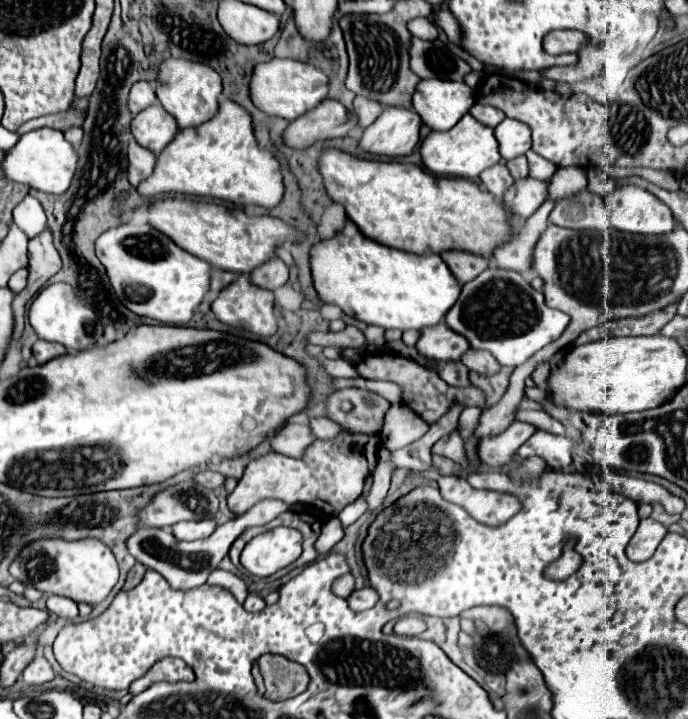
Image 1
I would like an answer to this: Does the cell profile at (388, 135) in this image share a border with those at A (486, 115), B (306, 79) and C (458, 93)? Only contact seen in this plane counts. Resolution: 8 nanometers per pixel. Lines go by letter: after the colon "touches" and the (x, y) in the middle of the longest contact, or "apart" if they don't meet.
A: apart
B: apart
C: touches (417, 113)

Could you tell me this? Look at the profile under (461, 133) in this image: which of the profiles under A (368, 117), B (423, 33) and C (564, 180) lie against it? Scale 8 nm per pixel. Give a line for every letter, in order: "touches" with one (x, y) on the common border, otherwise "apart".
A: apart
B: apart
C: apart

